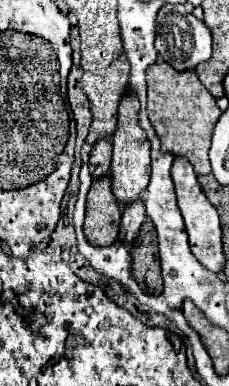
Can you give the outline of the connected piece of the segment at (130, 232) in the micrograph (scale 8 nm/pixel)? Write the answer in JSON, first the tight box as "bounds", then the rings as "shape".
{"bounds":[119,199,145,243],"shape":[[[137,199],[123,209],[121,217],[121,229],[119,229],[119,241],[121,243],[131,243],[145,219],[145,203],[143,199]]]}

